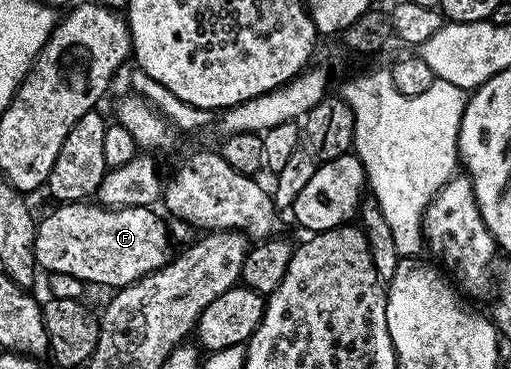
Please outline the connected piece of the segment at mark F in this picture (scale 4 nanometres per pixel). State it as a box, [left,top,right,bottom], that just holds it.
[35,202,172,290]

